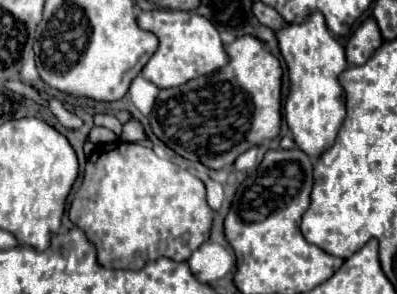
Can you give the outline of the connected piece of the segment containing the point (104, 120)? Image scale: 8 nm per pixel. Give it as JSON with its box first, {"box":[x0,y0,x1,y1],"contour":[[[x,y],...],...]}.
{"box":[94,114,122,138],"contour":[[[97,114],[94,116],[94,123],[97,126],[103,126],[110,129],[120,138],[122,132],[122,123],[113,115]]]}

